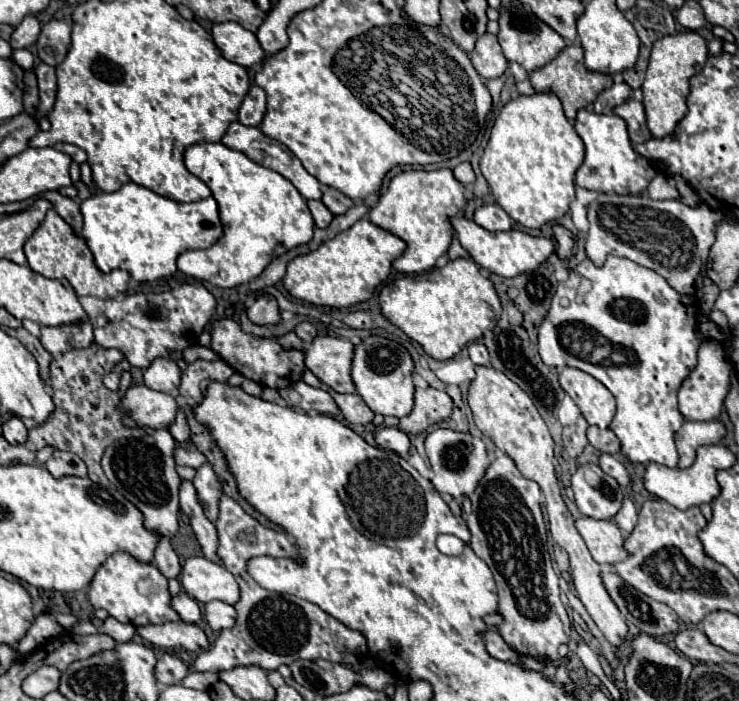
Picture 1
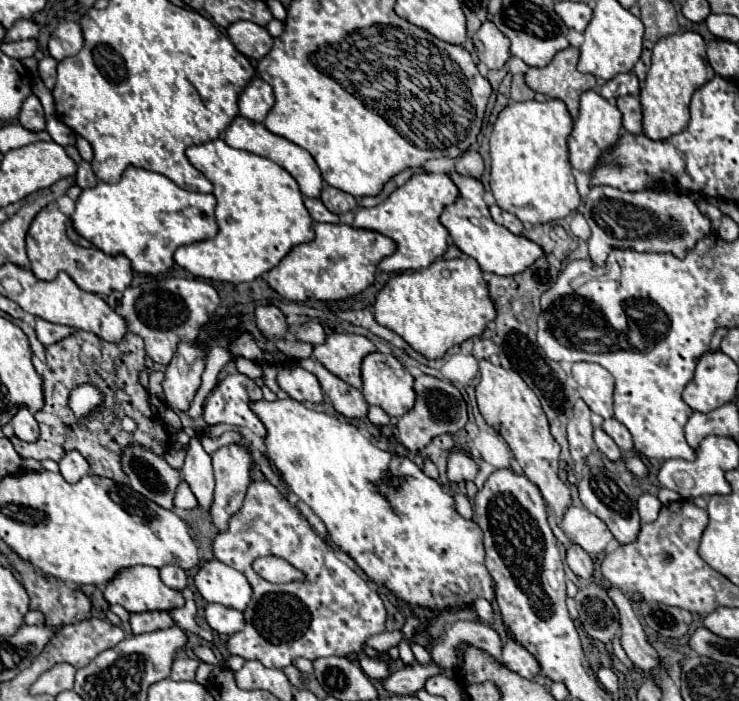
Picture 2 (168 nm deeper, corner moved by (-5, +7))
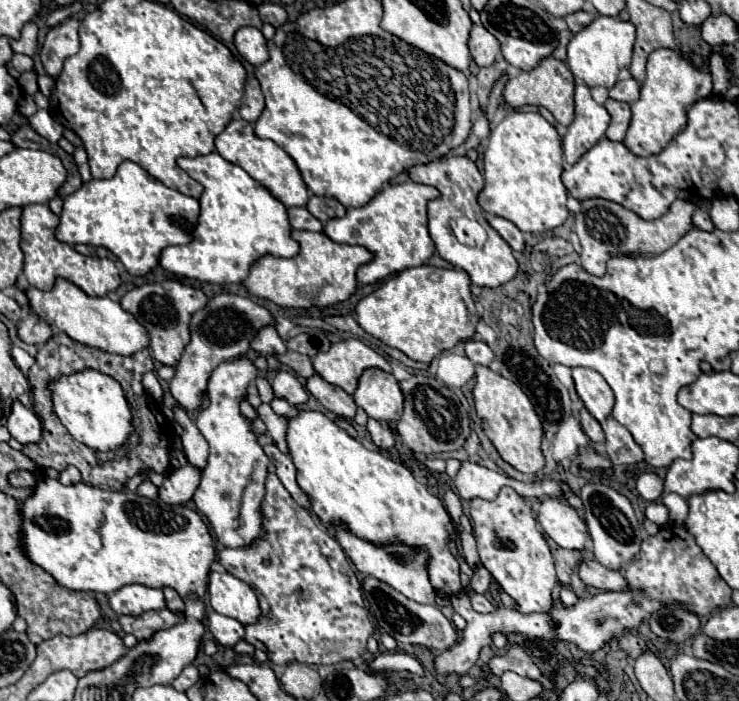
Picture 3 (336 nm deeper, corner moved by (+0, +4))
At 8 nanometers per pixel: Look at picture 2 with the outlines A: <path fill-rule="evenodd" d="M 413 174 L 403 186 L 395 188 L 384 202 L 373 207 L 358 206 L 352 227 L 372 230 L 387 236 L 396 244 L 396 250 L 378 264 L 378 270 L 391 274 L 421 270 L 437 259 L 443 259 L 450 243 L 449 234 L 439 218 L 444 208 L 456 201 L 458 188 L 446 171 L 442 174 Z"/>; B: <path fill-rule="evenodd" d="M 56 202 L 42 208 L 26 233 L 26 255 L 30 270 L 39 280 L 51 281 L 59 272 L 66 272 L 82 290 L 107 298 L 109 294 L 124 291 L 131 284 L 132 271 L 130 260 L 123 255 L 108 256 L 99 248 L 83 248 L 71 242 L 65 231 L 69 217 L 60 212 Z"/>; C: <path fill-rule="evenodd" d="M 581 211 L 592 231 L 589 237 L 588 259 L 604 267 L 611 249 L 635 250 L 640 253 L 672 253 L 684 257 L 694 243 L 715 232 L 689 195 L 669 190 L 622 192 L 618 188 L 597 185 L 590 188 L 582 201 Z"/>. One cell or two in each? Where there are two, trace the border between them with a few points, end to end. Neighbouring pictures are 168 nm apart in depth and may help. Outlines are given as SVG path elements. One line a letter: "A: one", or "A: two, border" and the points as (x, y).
A: one
B: one
C: one

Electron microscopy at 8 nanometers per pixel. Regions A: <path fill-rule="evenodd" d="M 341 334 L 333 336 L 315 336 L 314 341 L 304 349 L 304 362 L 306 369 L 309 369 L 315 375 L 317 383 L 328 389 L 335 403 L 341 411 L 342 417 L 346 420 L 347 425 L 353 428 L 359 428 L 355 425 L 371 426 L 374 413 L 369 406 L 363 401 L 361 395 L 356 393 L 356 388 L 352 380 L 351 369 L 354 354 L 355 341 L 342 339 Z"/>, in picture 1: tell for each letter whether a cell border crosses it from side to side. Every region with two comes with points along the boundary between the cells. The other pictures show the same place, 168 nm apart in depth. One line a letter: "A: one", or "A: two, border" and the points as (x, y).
A: two, border (328, 389), (341, 393), (355, 392)

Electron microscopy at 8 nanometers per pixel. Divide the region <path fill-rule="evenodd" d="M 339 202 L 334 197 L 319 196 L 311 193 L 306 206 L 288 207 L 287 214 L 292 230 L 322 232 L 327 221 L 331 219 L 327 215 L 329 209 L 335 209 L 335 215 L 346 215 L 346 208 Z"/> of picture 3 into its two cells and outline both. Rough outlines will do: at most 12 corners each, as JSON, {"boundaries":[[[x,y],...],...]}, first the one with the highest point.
{"boundaries":[[[311,193],[306,207],[319,221],[327,224],[335,215],[346,215],[346,208],[334,197]],[[288,207],[292,230],[322,232],[325,224],[307,207]]]}

